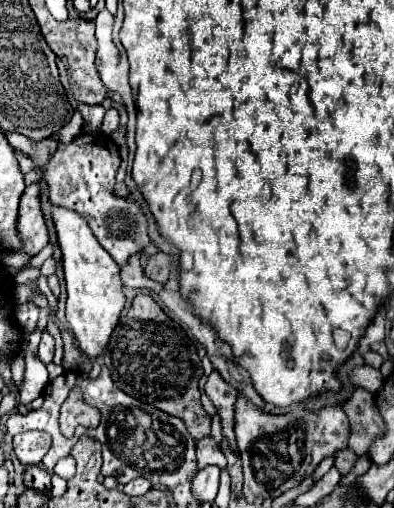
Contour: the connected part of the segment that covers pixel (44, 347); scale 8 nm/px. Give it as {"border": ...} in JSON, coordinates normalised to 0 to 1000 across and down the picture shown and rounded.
{"border":[[[112,650],[112,661],[96,681],[96,705],[122,720],[132,713],[132,701],[137,701],[137,665]]]}

